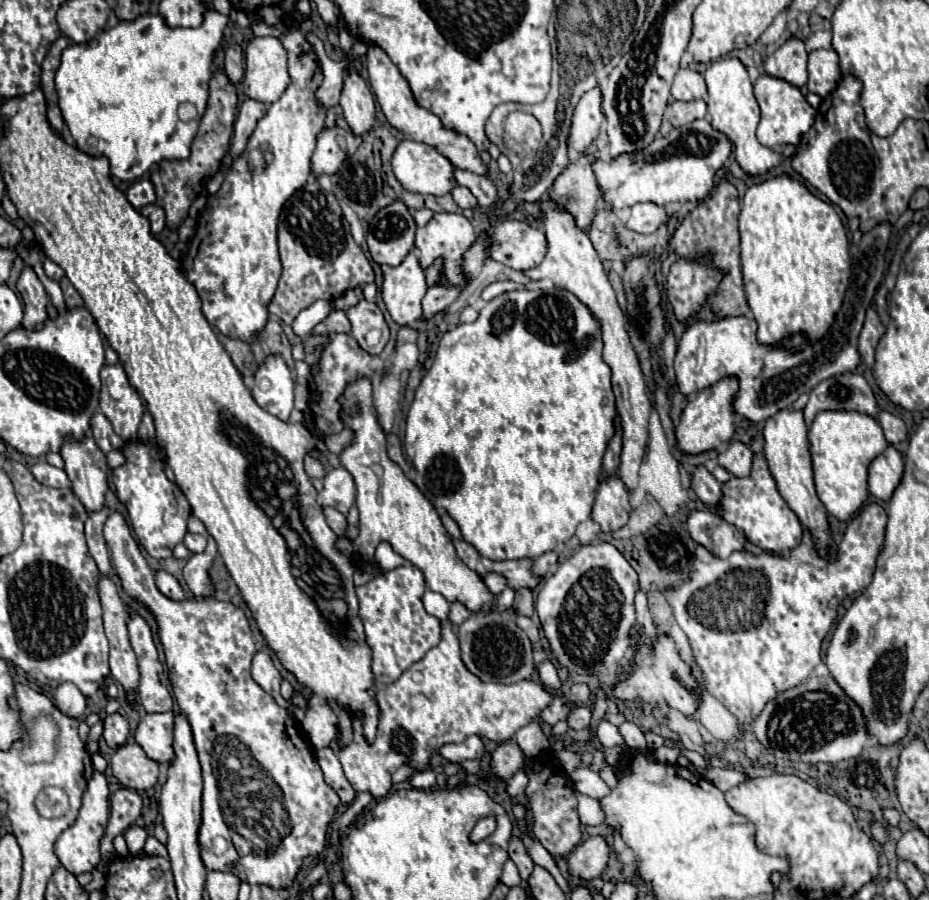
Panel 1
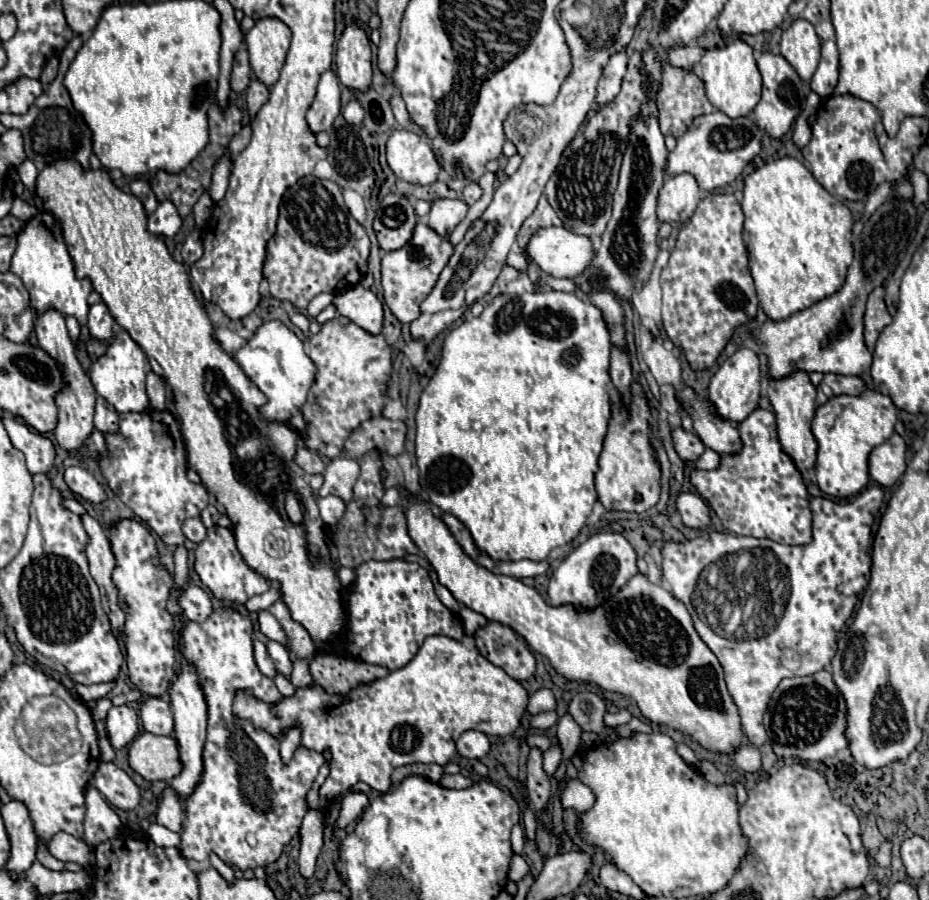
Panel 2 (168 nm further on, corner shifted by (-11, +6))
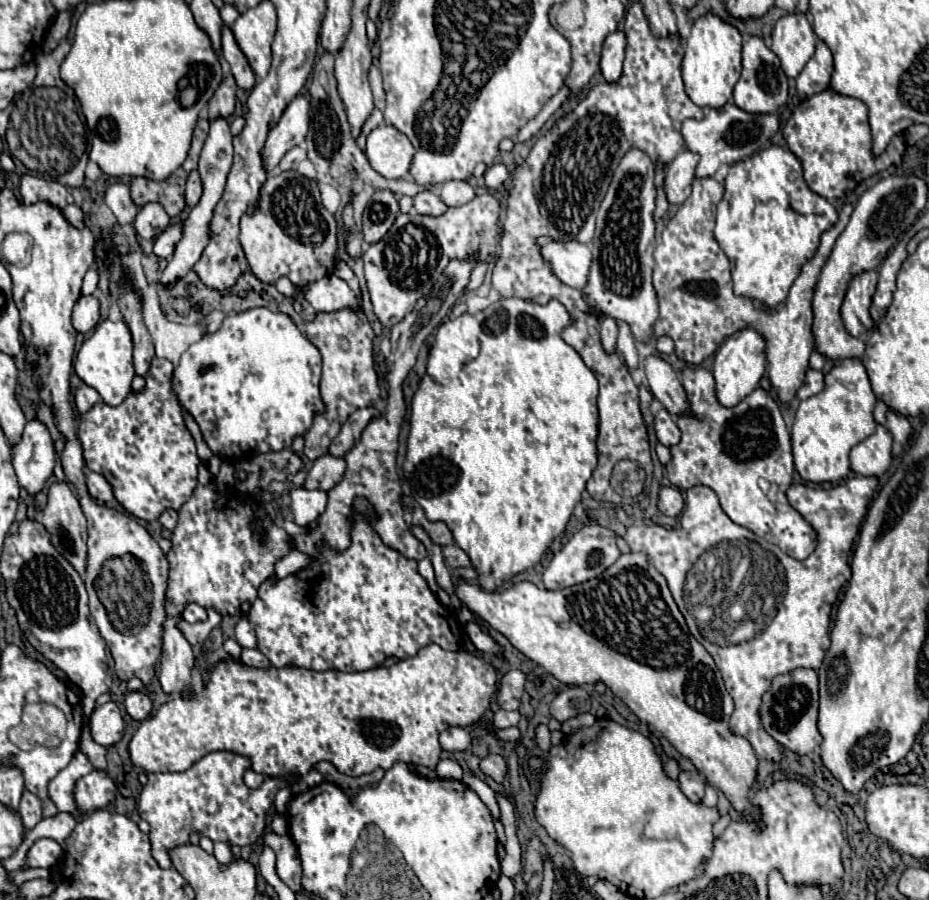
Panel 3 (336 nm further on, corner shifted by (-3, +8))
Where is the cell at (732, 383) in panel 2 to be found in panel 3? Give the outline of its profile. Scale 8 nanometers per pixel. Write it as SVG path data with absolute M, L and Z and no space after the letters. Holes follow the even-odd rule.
M747 328L747 330L735 332L733 336L729 336L723 342L723 346L717 350L715 362L713 362L713 378L715 378L717 400L723 406L727 408L737 406L745 396L749 396L759 386L759 380L763 378L763 372L765 372L763 348L765 348L763 338L755 330Z

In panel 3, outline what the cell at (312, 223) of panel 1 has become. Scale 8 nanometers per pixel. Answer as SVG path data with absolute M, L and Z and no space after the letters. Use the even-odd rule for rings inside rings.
M289 170L279 172L275 176L269 176L267 182L261 188L261 202L255 214L241 218L241 246L245 250L247 262L251 266L251 272L263 282L263 284L275 284L281 276L289 278L293 286L305 288L307 284L313 284L327 274L335 272L337 264L337 250L339 250L339 224L335 216L321 204L321 192L315 180L305 178L303 174Z

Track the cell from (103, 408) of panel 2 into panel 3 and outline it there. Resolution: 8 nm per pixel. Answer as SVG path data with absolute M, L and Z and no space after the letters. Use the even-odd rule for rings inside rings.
M85 384L75 392L75 404L77 404L77 410L79 410L81 416L87 414L97 402L101 402L101 396L93 388L89 388Z

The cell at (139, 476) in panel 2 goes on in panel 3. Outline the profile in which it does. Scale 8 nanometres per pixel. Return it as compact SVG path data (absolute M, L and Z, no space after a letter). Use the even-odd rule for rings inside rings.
M155 358L145 382L145 392L131 392L121 406L111 408L105 402L99 402L91 412L83 414L79 418L77 438L83 446L87 468L107 478L117 502L133 516L145 522L153 522L159 520L165 510L179 510L191 498L197 486L197 466L201 460L195 450L195 440L185 428L181 404L173 392L173 364L169 360Z

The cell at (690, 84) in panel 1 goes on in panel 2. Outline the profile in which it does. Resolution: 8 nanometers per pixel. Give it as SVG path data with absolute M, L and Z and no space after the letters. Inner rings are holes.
M675 46L667 52L667 58L677 68L693 68L701 60L703 48L699 46Z

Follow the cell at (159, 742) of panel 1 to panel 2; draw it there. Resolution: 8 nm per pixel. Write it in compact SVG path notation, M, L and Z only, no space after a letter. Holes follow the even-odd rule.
M145 698L139 710L141 724L147 732L157 736L173 734L173 712L165 698Z

